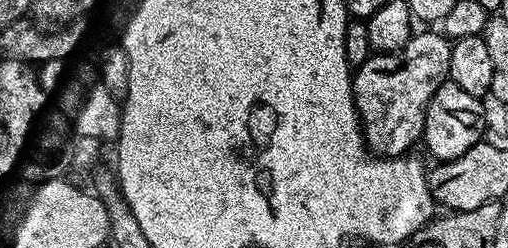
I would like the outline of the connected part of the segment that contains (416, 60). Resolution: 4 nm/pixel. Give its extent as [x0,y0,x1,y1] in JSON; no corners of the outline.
[353,32,451,157]

